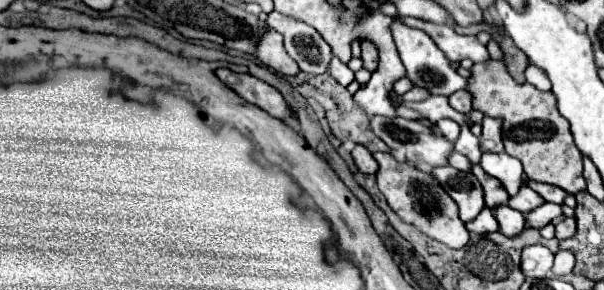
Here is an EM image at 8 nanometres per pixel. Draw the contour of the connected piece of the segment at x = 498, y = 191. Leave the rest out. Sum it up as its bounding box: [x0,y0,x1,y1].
[472,165,510,211]

